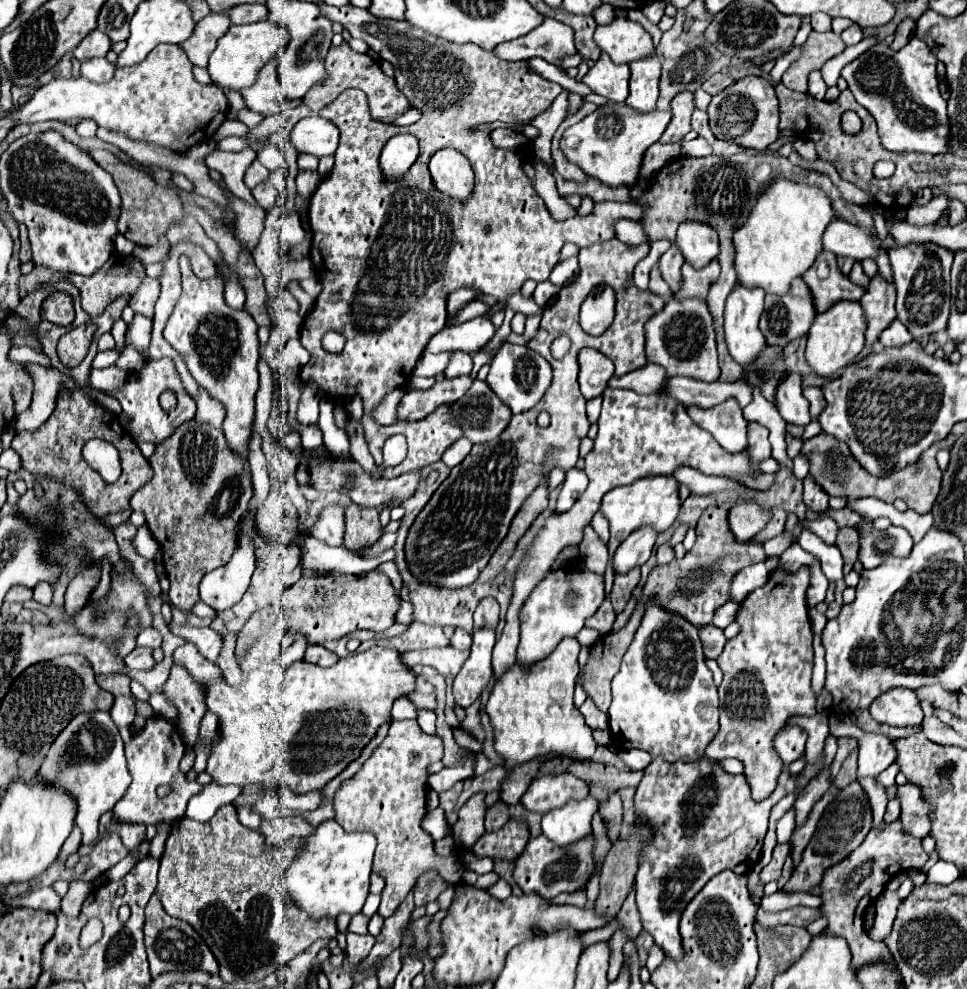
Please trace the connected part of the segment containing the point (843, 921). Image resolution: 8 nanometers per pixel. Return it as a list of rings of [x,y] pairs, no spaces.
[[[894,821],[892,825],[880,825],[876,831],[870,831],[862,845],[848,855],[848,859],[842,859],[840,863],[828,867],[824,871],[820,889],[822,889],[822,917],[828,919],[826,933],[844,937],[848,941],[848,947],[852,951],[852,969],[858,971],[864,965],[870,963],[886,963],[892,971],[896,969],[894,957],[888,951],[884,943],[874,943],[866,935],[864,929],[864,913],[866,907],[874,903],[874,899],[880,897],[884,891],[888,877],[894,877],[896,873],[910,871],[910,869],[922,869],[928,861],[928,853],[922,849],[920,839],[902,833],[900,821]]]

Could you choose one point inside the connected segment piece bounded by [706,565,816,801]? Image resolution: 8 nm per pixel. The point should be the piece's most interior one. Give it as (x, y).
(767, 667)

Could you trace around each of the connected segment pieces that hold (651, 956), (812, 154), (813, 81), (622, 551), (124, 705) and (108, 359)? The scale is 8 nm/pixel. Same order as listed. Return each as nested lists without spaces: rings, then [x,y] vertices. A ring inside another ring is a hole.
[[[655,945],[652,947],[652,949],[649,951],[648,958],[646,961],[646,968],[653,972],[664,960],[665,955],[663,951]]]
[[[798,138],[794,142],[794,148],[805,159],[815,161],[819,158],[812,141]]]
[[[815,70],[808,77],[808,92],[817,99],[823,100],[827,86],[822,78],[820,70]]]
[[[644,527],[640,531],[634,531],[628,535],[616,549],[612,557],[614,573],[626,573],[632,567],[640,567],[648,561],[652,547],[656,541],[656,533],[650,527]]]
[[[116,697],[114,705],[110,709],[110,715],[114,719],[114,723],[122,729],[122,727],[130,727],[134,723],[136,717],[136,709],[134,709],[134,701],[128,697]]]
[[[114,347],[114,349],[108,349],[108,351],[98,351],[98,355],[94,357],[94,363],[92,363],[92,367],[94,367],[94,369],[110,367],[110,365],[114,365],[114,363],[118,361],[118,357],[120,357],[120,349],[118,349],[118,347]]]

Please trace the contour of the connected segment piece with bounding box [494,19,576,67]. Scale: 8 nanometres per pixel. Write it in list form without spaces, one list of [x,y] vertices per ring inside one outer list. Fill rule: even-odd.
[[[544,19],[544,23],[530,35],[502,43],[494,49],[494,55],[502,61],[542,57],[558,67],[560,67],[560,55],[570,55],[570,53],[576,53],[574,29],[556,19]]]

